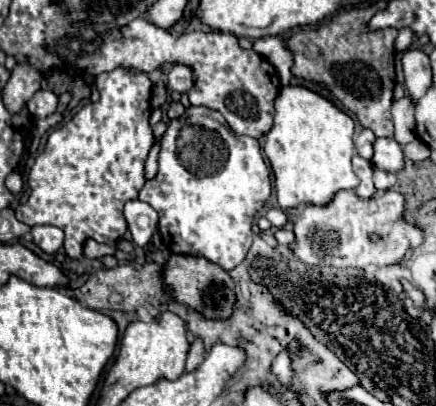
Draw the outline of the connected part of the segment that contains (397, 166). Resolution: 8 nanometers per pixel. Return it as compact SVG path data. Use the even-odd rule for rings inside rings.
M377 139L375 141L375 155L371 159L375 169L397 173L405 167L403 147L395 139Z

